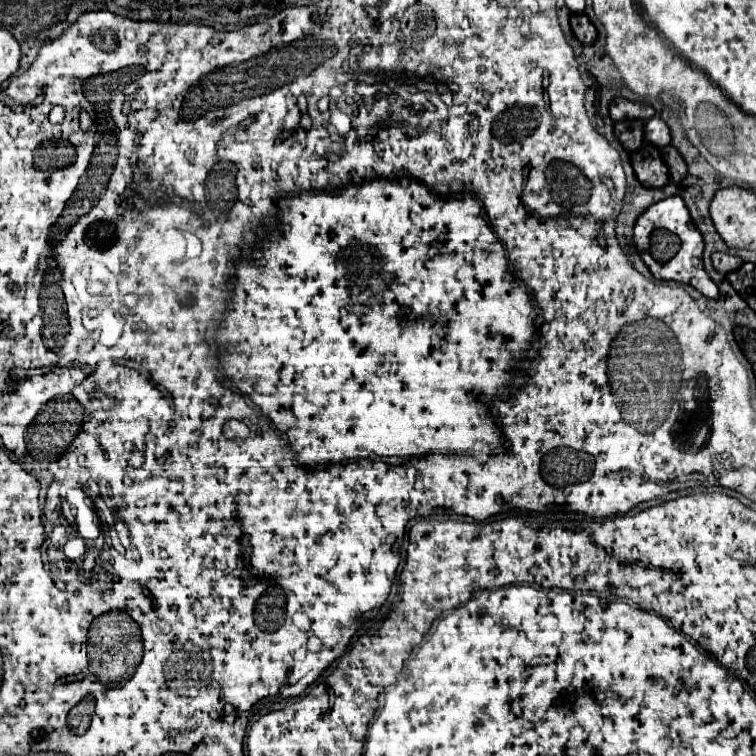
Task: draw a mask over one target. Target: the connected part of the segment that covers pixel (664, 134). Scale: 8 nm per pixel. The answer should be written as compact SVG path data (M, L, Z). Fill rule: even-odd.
M653 116L647 124L645 124L645 138L657 146L667 146L671 142L671 134L669 134L669 126L659 118Z

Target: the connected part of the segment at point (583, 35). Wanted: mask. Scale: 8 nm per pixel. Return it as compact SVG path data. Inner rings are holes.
M573 14L571 16L571 28L573 28L573 32L581 44L593 44L597 38L597 30L591 24L591 20L587 18L587 14Z

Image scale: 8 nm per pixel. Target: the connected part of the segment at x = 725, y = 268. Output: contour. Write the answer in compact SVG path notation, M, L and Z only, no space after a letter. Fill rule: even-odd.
M715 252L713 254L713 264L715 268L721 272L721 274L729 274L733 270L737 270L743 260L739 256L733 256L733 254L725 254L725 252Z

